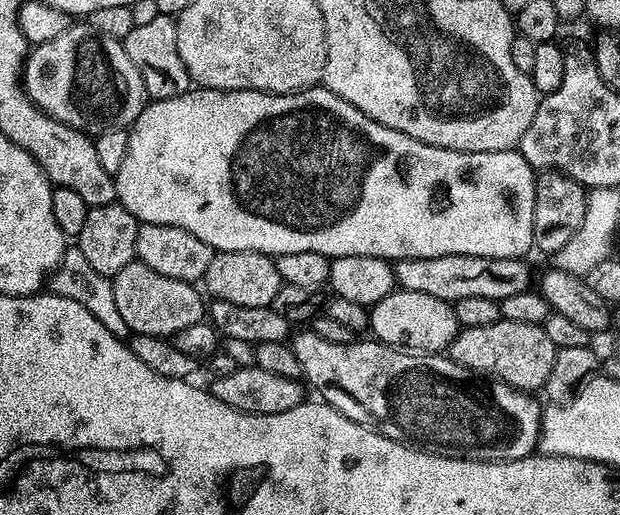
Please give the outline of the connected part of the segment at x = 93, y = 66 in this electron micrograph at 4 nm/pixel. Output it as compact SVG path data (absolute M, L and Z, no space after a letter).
M72 23L62 35L35 46L24 62L22 84L30 100L49 117L89 135L104 133L108 129L128 129L146 104L142 75L138 67L134 67L130 55L126 55L123 40L106 35L87 23Z

